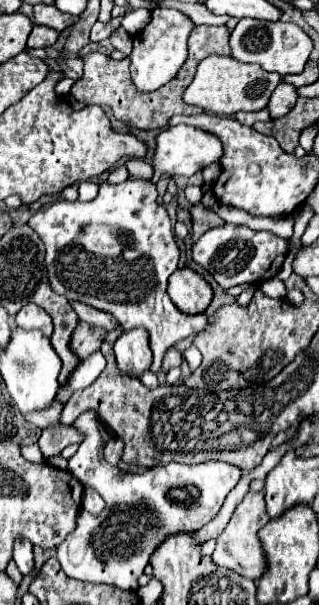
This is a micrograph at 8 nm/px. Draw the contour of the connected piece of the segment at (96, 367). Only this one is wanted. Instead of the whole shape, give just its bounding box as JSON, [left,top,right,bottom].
[68,351,106,391]

